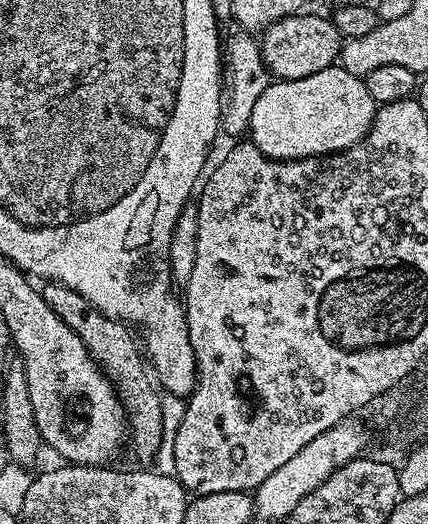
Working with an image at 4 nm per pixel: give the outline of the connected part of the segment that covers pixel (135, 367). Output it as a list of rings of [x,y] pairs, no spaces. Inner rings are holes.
[[[47,282],[41,288],[45,302],[49,302],[49,310],[85,342],[89,354],[99,364],[106,376],[111,379],[119,401],[123,403],[123,411],[127,414],[129,425],[129,448],[132,448],[141,459],[154,461],[158,448],[162,444],[162,402],[160,393],[155,393],[156,385],[147,378],[148,369],[145,367],[145,356],[135,345],[131,337],[132,329],[124,321],[114,320],[101,310],[97,310],[77,290],[66,288],[58,282]],[[143,364],[144,368],[143,369]],[[147,371],[147,372],[146,372]],[[155,387],[155,388],[154,388]]]

